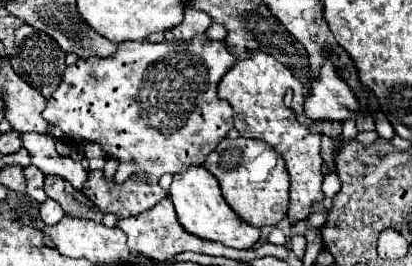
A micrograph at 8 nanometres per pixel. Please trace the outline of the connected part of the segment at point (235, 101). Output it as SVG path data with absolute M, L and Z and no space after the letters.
M253 50L249 58L237 60L233 68L221 78L217 92L219 98L227 100L233 108L235 128L241 136L261 138L271 144L285 160L291 186L289 186L289 222L303 220L311 214L311 204L323 200L321 182L323 182L323 158L319 154L321 134L313 134L309 126L297 120L297 114L283 104L287 88L299 86L299 78L271 54Z

